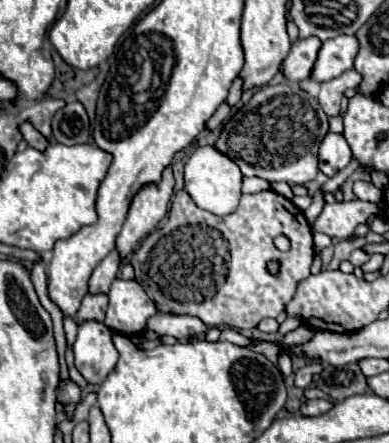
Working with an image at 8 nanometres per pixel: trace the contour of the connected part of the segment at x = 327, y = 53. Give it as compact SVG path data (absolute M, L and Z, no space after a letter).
M336 36L322 44L318 60L314 66L314 80L324 82L338 78L344 70L354 68L354 58L360 52L360 42L356 36Z

